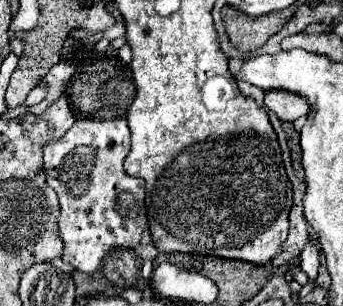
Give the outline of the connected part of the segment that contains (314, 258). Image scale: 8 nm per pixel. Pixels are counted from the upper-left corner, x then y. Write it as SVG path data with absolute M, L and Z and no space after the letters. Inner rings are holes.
M309 240L301 252L301 270L309 276L311 282L315 282L317 278L317 270L319 270L319 264L321 264L321 248L319 248L319 242L317 240Z

